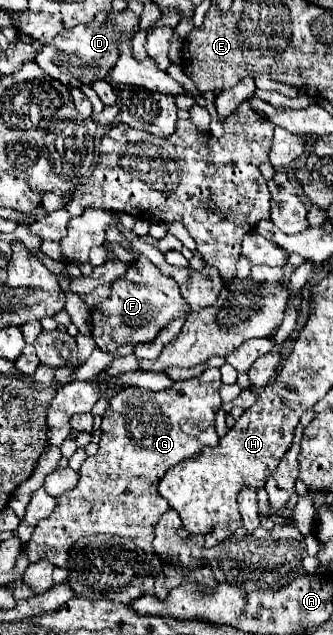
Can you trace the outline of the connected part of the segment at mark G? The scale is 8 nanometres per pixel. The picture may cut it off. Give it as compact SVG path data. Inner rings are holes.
M206 370L200 378L190 378L184 382L174 382L172 390L166 392L150 392L150 390L134 390L126 388L118 398L112 398L104 416L102 416L102 436L98 444L98 452L88 456L80 468L80 480L74 488L56 498L58 506L54 512L40 520L34 528L30 542L24 546L24 554L30 562L46 558L52 566L66 566L66 554L70 546L84 536L90 534L110 534L110 536L128 536L134 540L138 548L146 554L154 556L152 540L156 522L170 510L170 504L158 494L158 482L164 472L178 462L196 456L204 446L216 446L218 434L214 426L214 412L220 406L218 390L222 386L220 370Z

